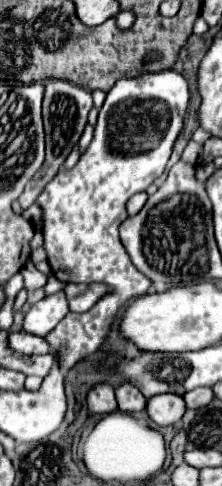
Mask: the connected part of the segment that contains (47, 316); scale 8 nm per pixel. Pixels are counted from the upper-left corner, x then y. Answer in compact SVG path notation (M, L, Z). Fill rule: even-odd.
M60 290L30 306L30 310L24 316L24 332L46 336L46 332L50 332L66 314L68 314L68 302L64 292Z

